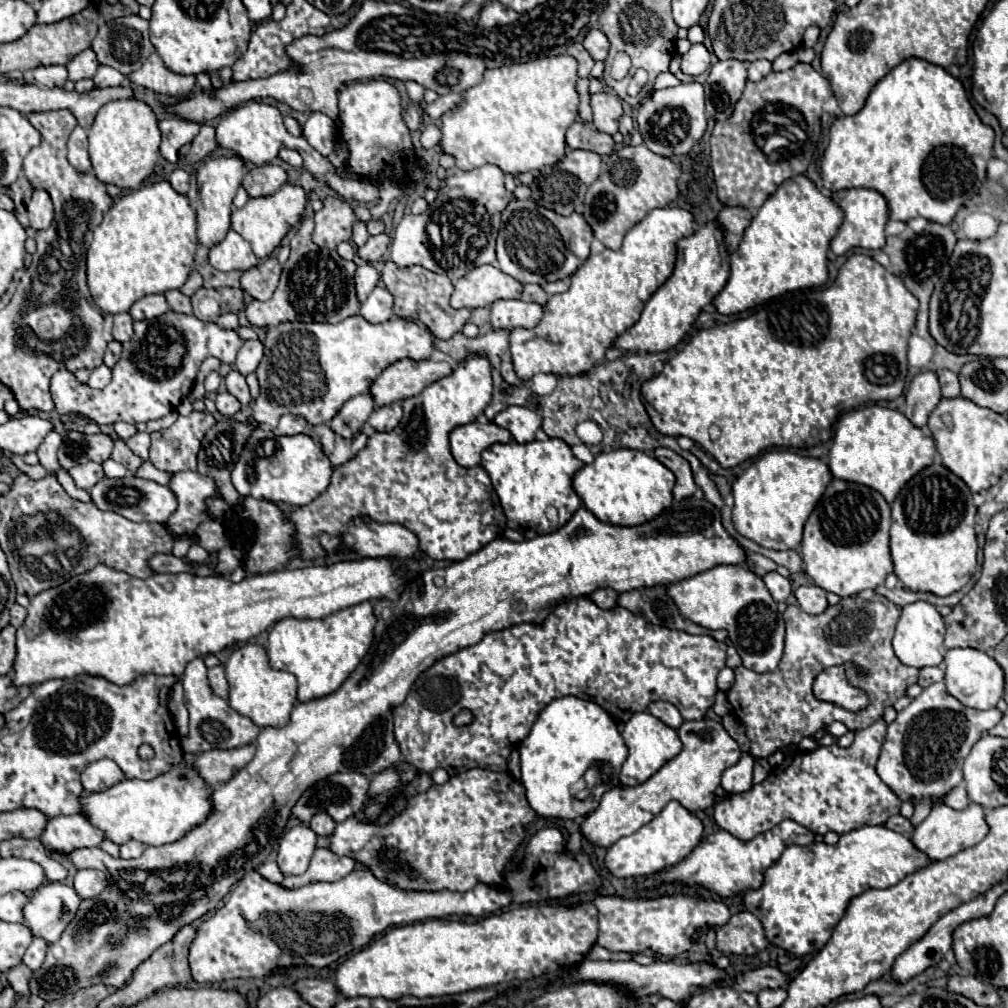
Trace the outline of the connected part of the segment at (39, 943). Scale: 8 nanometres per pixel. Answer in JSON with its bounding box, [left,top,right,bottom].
[24,938,48,970]

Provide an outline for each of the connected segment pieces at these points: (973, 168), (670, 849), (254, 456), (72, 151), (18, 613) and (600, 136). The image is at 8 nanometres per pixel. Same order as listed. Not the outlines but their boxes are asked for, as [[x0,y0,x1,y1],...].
[[822,58,994,224],[606,800,704,878],[232,426,332,506],[68,126,92,172],[10,604,26,628],[566,122,614,156]]

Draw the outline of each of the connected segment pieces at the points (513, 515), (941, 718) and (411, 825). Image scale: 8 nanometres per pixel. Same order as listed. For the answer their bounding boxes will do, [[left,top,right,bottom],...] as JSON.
[[482,438,584,538],[876,682,1002,802],[330,768,536,890]]

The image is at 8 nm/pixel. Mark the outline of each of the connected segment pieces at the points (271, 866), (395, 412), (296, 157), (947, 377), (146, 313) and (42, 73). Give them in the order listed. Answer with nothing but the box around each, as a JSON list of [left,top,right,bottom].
[[258,860,284,884],[368,402,402,432],[278,148,303,167],[938,370,960,398],[130,294,168,320],[34,66,68,88]]

